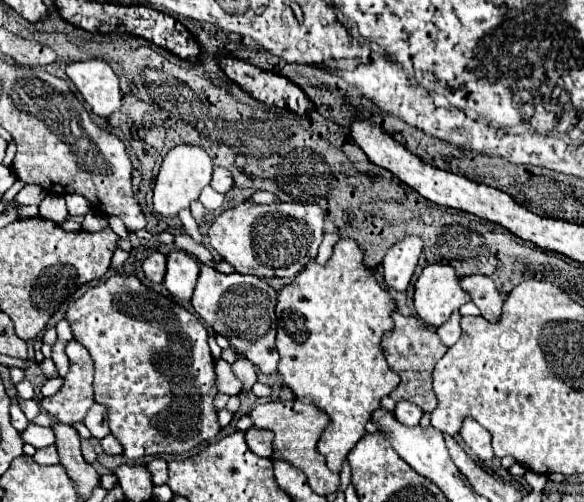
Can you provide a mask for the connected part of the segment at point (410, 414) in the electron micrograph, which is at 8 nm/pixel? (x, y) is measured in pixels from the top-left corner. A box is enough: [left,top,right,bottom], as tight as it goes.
[394,400,422,426]

